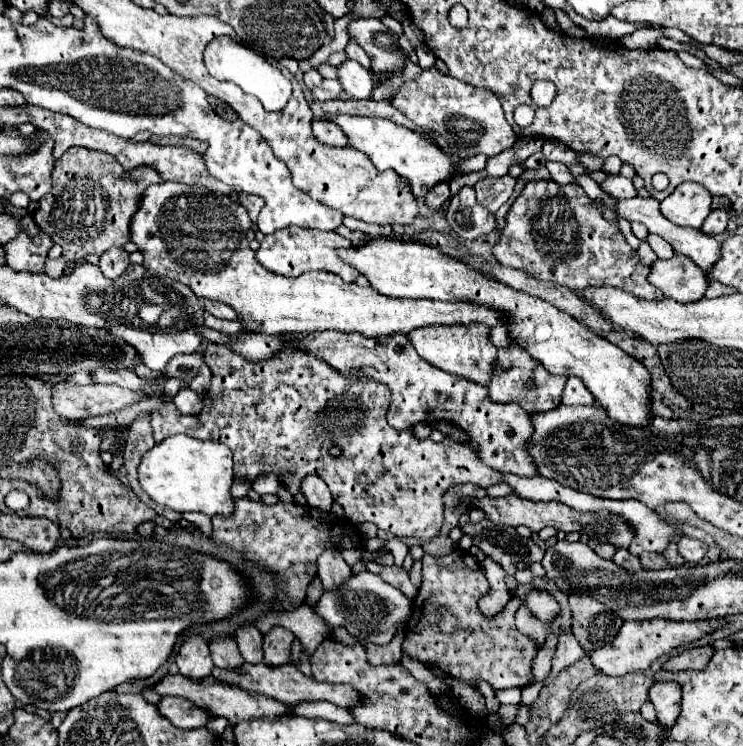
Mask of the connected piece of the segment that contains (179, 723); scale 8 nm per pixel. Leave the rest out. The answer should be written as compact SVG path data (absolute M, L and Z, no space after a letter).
M181 696L161 698L159 710L165 718L171 720L171 724L175 724L177 728L183 728L183 730L205 728L209 722L215 720L215 716L211 712L205 712L205 710L197 708L195 704L189 704L189 700L185 700Z

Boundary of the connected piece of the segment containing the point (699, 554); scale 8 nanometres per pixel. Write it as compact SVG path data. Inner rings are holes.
M681 536L679 538L679 542L677 542L677 546L679 546L679 554L687 560L687 562L693 562L693 564L697 564L701 558L703 558L703 554L705 554L705 542L699 542L699 540L695 540L695 538L689 538L689 536Z

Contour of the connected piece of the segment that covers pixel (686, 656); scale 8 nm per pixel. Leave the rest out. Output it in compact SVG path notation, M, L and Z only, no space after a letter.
M695 646L695 648L687 648L685 652L669 658L663 665L667 671L681 672L681 670L701 670L707 666L707 662L713 656L713 648L711 646Z

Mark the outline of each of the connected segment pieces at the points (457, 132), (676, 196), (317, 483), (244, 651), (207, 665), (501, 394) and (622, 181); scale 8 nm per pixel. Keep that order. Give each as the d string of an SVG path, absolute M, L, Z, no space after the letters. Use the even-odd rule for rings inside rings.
M435 66L423 70L415 80L403 82L391 104L423 132L431 132L435 144L445 154L457 154L459 158L473 158L477 154L497 156L517 142L517 134L507 124L499 98L493 92L467 86L449 74L441 74Z
M683 182L661 202L661 212L677 226L701 228L711 212L711 194L695 182Z
M305 476L305 480L301 482L301 492L305 494L309 506L321 508L325 512L331 510L331 502L333 502L331 492L319 476Z
M243 624L237 632L235 632L235 640L239 644L241 656L245 658L245 662L257 664L263 660L263 634L251 626L251 624Z
M191 634L189 638L185 638L181 648L177 650L175 664L179 666L179 674L183 676L189 676L195 680L209 676L213 662L209 656L207 640L201 634Z
M509 340L509 348L499 348L497 360L493 364L493 376L487 384L489 398L493 402L515 402L519 404L527 414L553 410L561 404L561 392L567 382L567 376L553 376L549 374L541 362L533 360L515 340ZM539 406L539 408L537 408Z
M609 176L601 188L605 192L609 192L611 196L617 196L617 198L633 198L637 196L637 188L633 186L633 182L629 178L623 178L623 176Z

